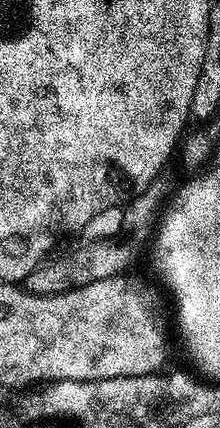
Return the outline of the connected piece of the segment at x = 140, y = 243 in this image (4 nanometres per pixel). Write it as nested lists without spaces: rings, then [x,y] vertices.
[[[167,176],[155,178],[144,190],[133,193],[130,201],[123,207],[123,210],[125,209],[124,226],[126,229],[132,230],[132,234],[120,234],[117,238],[100,238],[97,242],[76,246],[73,250],[66,251],[65,254],[53,253],[43,262],[38,263],[22,279],[23,289],[38,296],[54,296],[58,292],[70,292],[74,288],[94,284],[94,280],[106,280],[119,274],[127,275],[131,271],[128,269],[136,262],[136,250],[142,249],[147,242],[149,245],[150,239],[157,229],[158,219],[173,190],[174,185],[172,186],[172,182]]]

